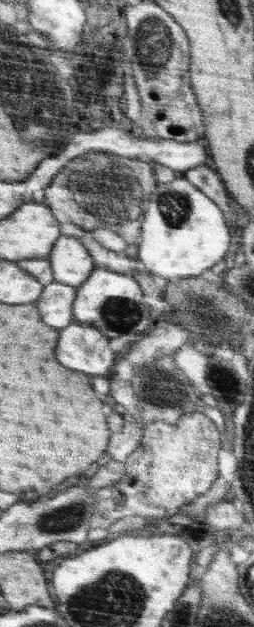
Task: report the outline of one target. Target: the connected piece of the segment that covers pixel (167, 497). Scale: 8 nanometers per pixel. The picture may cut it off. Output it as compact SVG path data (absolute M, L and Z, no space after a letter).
M195 411L194 413L185 414L179 423L171 424L165 422L153 422L146 424L144 426L144 435L140 441L139 447L130 453L130 455L126 458L126 473L123 475L123 478L120 482L116 482L113 486L108 486L102 489L99 489L96 492L96 506L97 510L93 513L91 519L91 528L109 528L111 524L113 524L116 520L123 518L124 516L130 517L131 515L137 516L145 516L151 518L169 518L174 514L177 514L180 511L181 506L185 506L185 504L190 503L195 498L199 498L202 494L205 494L207 490L211 488L211 484L213 484L213 480L217 478L217 452L219 452L219 448L221 448L221 434L217 432L217 428L219 428L219 424L215 424L215 420L211 420L211 416L205 416L203 413Z

